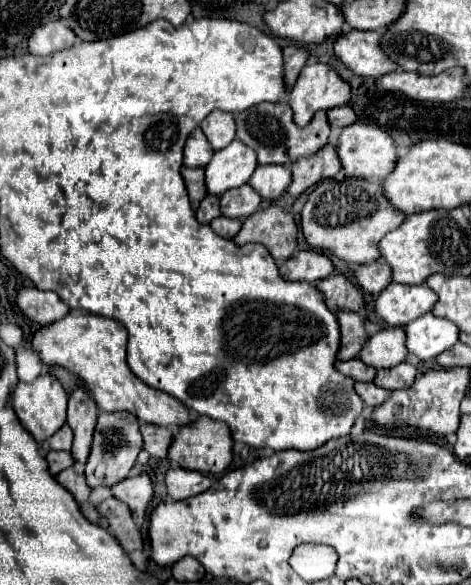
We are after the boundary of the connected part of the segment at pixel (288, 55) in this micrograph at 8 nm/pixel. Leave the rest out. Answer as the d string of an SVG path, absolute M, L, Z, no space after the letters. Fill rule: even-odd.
M287 46L287 48L283 48L283 60L285 60L285 66L283 66L285 86L291 90L299 70L303 68L303 64L307 60L307 52L303 48L299 48L299 46Z

